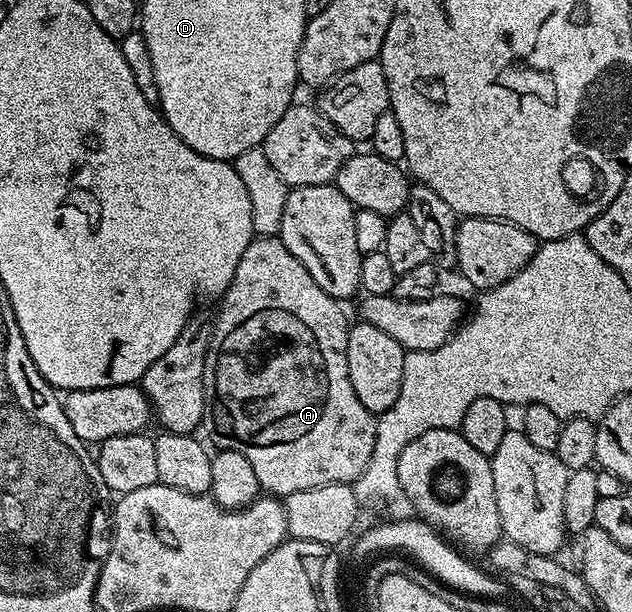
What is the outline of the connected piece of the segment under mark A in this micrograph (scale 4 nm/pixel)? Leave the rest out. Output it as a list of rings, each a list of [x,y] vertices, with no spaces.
[[[262,235],[252,239],[241,261],[237,264],[237,272],[233,272],[233,280],[227,291],[221,295],[219,315],[214,315],[211,327],[211,347],[207,349],[210,359],[205,368],[203,387],[205,388],[205,400],[208,407],[205,415],[205,430],[211,433],[214,444],[221,450],[241,452],[249,460],[259,481],[260,491],[271,496],[286,496],[293,492],[301,492],[305,488],[321,488],[325,484],[337,484],[345,482],[354,484],[357,476],[365,472],[365,464],[369,464],[369,456],[373,456],[373,444],[375,443],[376,415],[370,414],[357,400],[357,392],[353,392],[353,380],[349,380],[349,364],[347,363],[347,331],[349,321],[343,315],[340,303],[333,296],[329,296],[305,272],[305,264],[299,260],[287,248],[282,241],[274,235]]]

